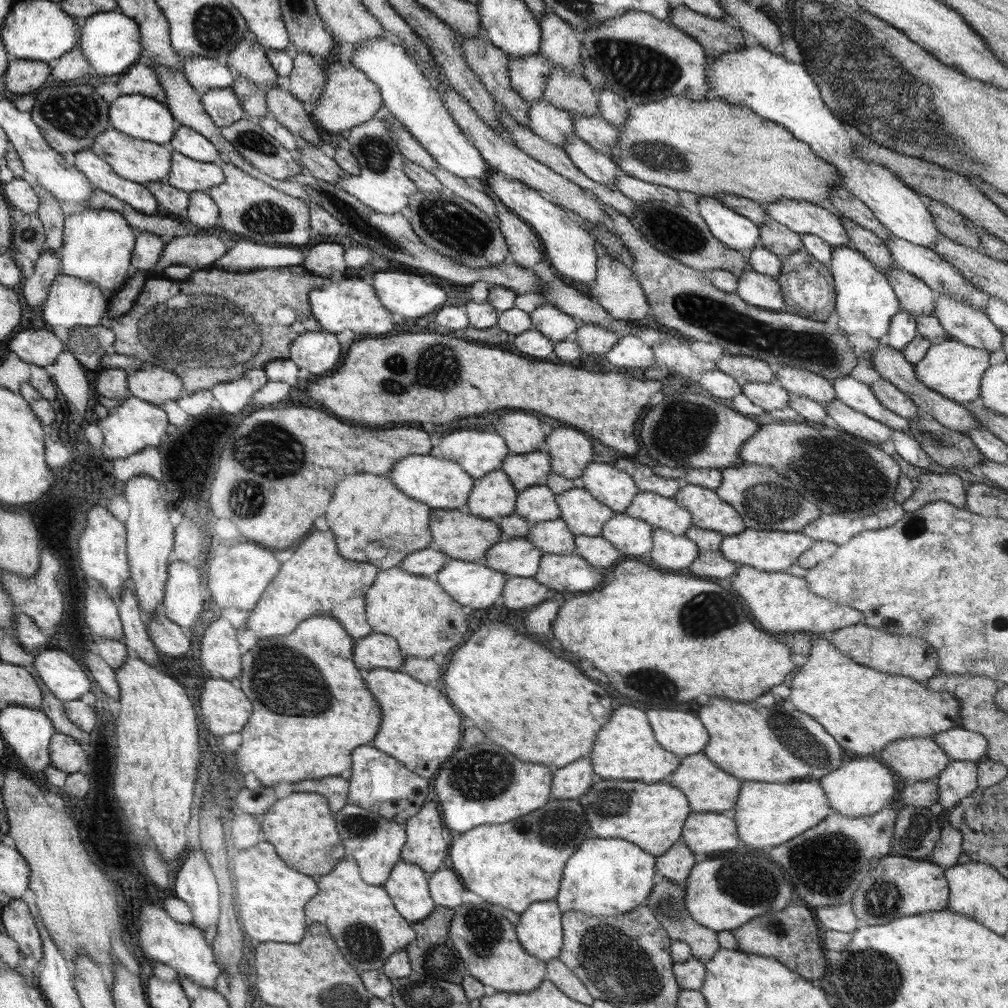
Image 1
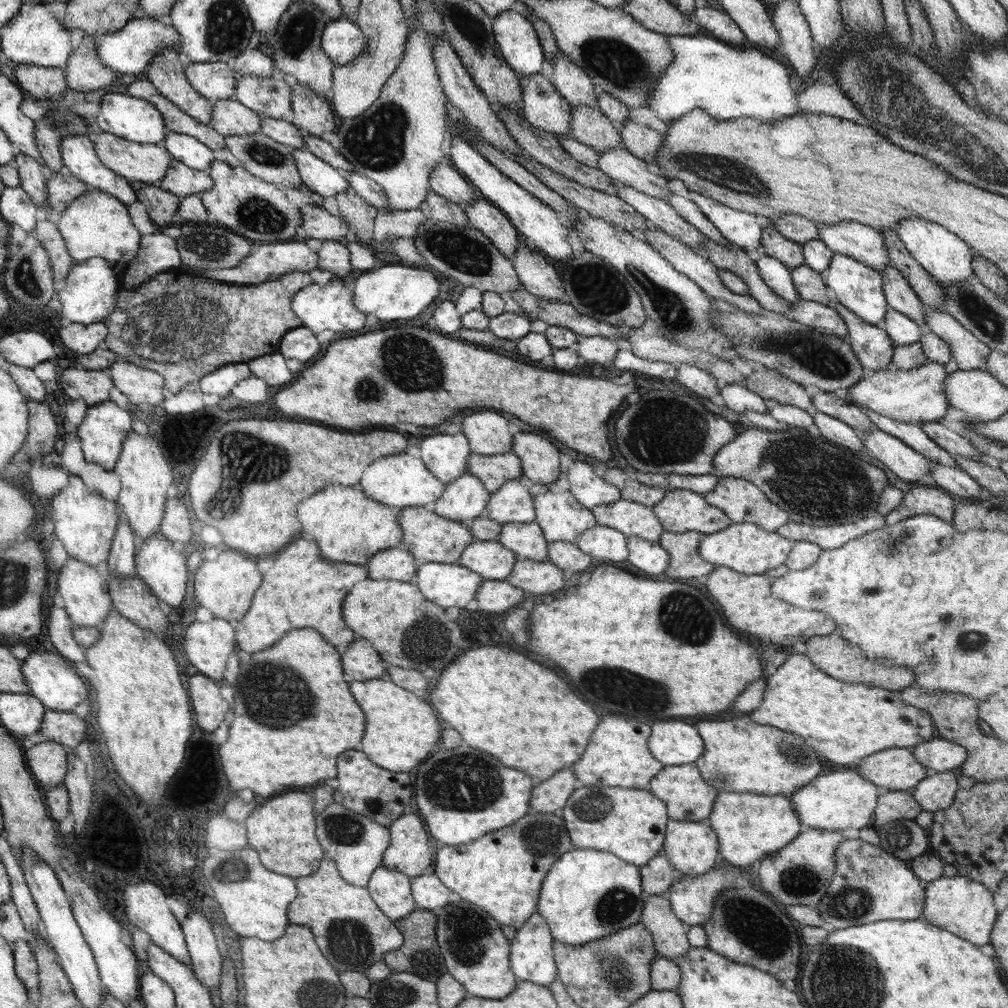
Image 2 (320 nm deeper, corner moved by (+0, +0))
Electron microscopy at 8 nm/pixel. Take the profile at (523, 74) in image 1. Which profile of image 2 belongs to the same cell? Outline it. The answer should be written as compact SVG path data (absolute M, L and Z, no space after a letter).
M548 73L520 76L525 120L557 138L568 134L572 106L553 85Z

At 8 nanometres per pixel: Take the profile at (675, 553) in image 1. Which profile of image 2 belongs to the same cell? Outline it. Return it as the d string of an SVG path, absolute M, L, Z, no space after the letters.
M628 537L627 547L629 550L628 564L636 566L640 572L648 576L662 574L669 563L669 554L658 542L648 542L643 538Z

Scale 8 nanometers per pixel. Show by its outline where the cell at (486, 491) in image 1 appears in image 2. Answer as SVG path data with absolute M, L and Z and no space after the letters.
M466 472L445 486L444 494L431 509L442 518L469 523L483 516L490 495L480 478Z

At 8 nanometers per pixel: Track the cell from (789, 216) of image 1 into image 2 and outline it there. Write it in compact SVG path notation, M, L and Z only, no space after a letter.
M845 220L838 224L819 225L819 239L834 253L845 254L881 273L889 265L890 257L882 233L871 226Z

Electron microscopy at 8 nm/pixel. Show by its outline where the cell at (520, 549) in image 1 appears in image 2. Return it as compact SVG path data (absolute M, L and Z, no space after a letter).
M474 540L461 554L459 564L477 571L484 580L505 580L517 559L517 556L504 548L498 540Z

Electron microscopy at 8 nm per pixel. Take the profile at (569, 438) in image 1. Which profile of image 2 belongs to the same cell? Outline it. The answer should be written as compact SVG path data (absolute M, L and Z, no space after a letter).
M521 430L513 434L513 454L522 460L530 482L548 485L560 476L560 450L541 435Z

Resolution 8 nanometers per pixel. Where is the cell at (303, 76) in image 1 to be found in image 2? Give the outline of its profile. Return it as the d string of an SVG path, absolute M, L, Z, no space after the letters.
M300 83L292 86L291 90L293 126L320 138L324 132L336 130L336 116L332 114L331 104L324 97L318 96L309 86Z

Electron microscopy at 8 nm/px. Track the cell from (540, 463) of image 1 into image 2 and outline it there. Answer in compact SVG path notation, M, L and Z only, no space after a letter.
M470 454L467 472L477 476L490 493L496 493L506 481L524 475L522 460L516 454L485 456Z

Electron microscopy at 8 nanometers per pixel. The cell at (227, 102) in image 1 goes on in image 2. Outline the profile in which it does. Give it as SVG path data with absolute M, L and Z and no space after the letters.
M237 100L213 101L209 126L222 136L244 136L261 132L261 118L250 107Z

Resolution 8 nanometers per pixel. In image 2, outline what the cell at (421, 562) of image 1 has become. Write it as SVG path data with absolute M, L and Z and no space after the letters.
M394 547L374 554L366 564L372 580L398 580L416 584L419 563L404 548Z

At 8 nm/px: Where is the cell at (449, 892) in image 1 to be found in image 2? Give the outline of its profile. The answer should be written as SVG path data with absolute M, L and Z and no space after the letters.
M432 872L412 879L413 899L418 909L441 911L448 905L450 889Z

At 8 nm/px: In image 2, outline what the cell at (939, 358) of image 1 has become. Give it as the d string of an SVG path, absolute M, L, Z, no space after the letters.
M930 361L914 370L898 370L894 367L880 369L874 375L862 378L849 389L851 403L860 408L869 408L898 422L920 427L923 422L940 420L950 407L944 393L947 374L944 365Z

